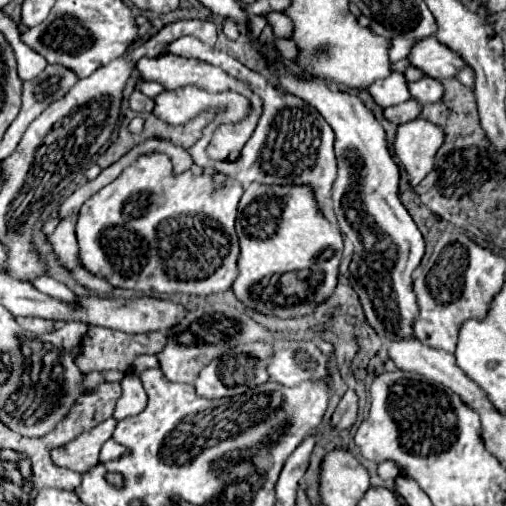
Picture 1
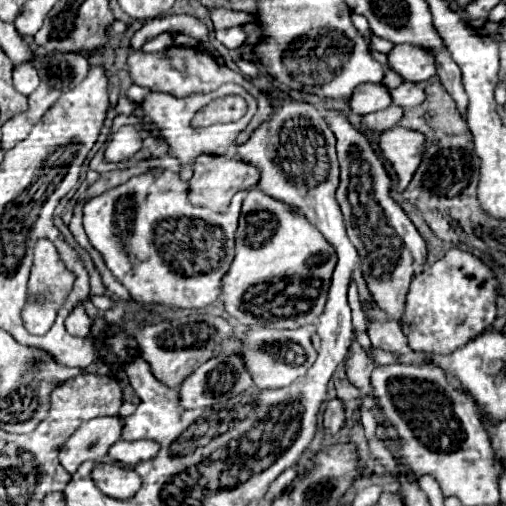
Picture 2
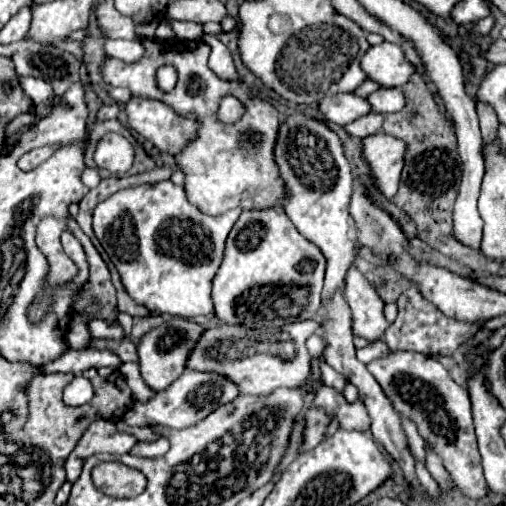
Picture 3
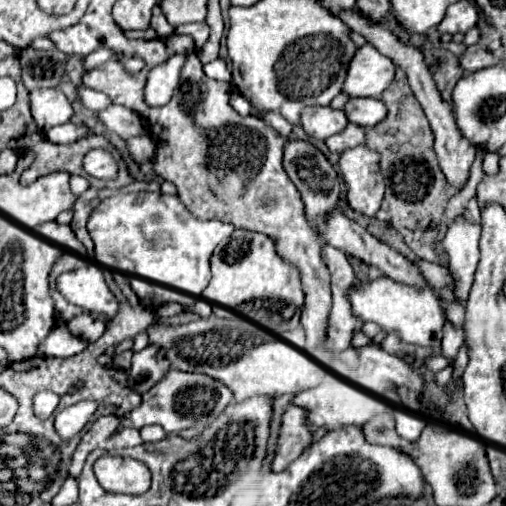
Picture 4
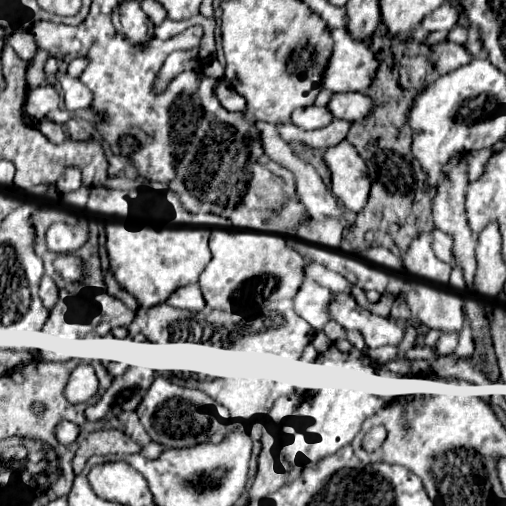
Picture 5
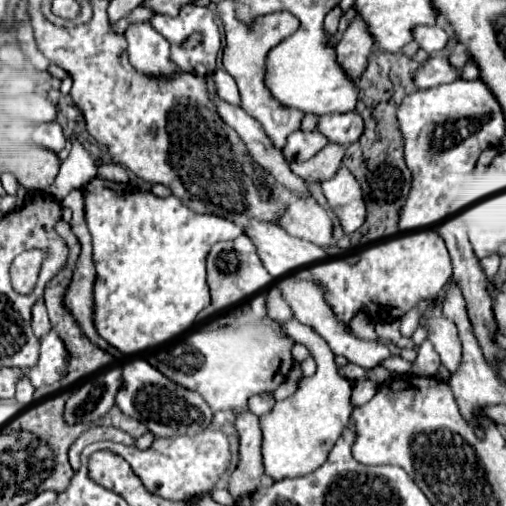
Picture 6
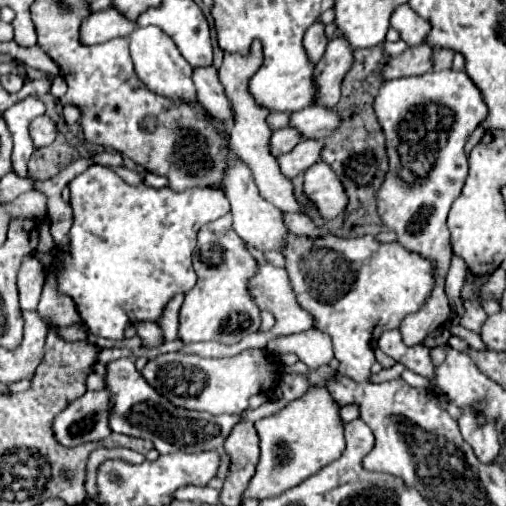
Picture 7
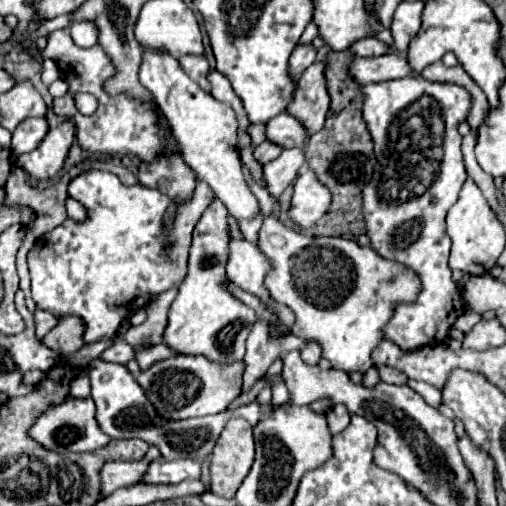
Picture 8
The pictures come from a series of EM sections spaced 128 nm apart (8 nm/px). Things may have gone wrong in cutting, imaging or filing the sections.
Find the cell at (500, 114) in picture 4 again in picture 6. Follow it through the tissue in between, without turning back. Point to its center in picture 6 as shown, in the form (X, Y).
(445, 129)

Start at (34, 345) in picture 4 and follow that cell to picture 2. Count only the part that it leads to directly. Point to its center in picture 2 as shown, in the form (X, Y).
(40, 170)

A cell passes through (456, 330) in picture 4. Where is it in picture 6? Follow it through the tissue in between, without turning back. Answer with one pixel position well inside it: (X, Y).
(427, 363)

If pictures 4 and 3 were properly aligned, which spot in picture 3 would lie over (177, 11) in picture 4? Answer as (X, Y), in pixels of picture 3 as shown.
(179, 7)

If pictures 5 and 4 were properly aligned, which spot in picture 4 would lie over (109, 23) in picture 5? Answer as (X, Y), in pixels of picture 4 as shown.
(110, 25)

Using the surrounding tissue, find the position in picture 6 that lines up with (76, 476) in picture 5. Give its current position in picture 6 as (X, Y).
(71, 467)

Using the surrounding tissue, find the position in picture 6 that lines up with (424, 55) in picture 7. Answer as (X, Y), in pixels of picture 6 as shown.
(429, 67)

